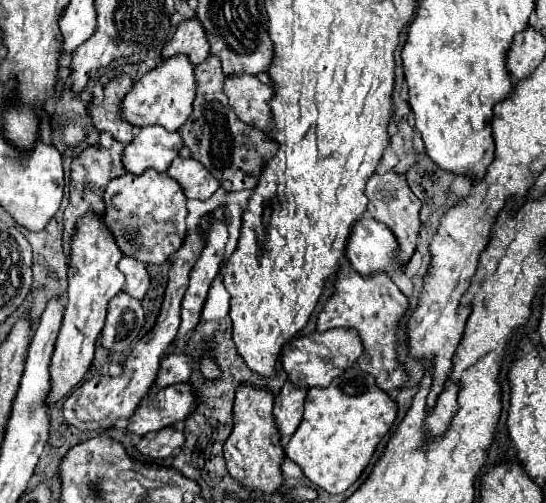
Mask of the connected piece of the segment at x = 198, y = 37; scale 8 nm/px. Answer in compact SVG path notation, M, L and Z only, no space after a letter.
M193 17L193 19L185 19L179 23L173 39L167 41L167 45L163 47L161 57L167 59L177 53L185 53L185 55L189 55L191 63L197 65L209 57L209 53L211 53L209 47L211 45L209 45L205 27L201 25L201 21L197 21L197 17Z

